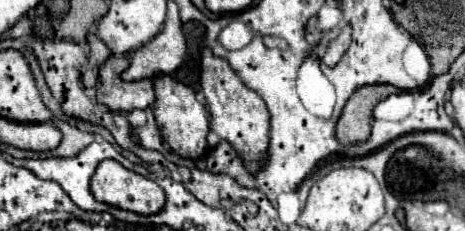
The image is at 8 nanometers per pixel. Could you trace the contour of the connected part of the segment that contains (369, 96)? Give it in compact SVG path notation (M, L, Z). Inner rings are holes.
M392 85L360 87L348 99L348 103L338 119L338 125L336 125L338 141L342 141L342 145L356 145L356 143L366 141L366 137L370 137L374 105L392 93L398 93L398 89Z

